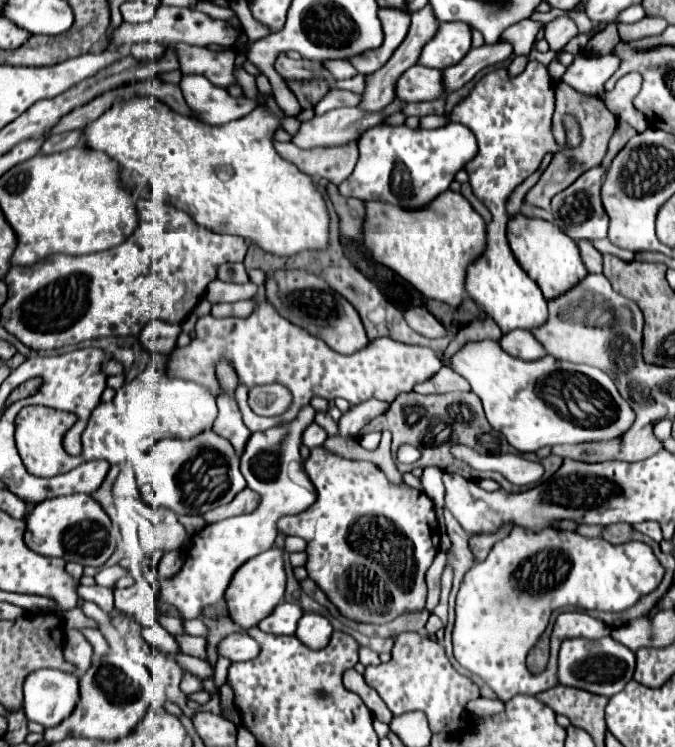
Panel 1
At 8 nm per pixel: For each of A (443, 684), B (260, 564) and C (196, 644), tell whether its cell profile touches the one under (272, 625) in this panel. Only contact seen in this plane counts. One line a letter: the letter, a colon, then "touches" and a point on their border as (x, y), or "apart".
A: apart
B: touches (270, 613)
C: apart

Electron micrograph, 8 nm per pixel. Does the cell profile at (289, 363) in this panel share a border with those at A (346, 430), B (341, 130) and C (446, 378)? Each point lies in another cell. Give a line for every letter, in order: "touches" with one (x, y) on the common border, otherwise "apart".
A: touches (370, 399)
B: apart
C: touches (427, 379)

